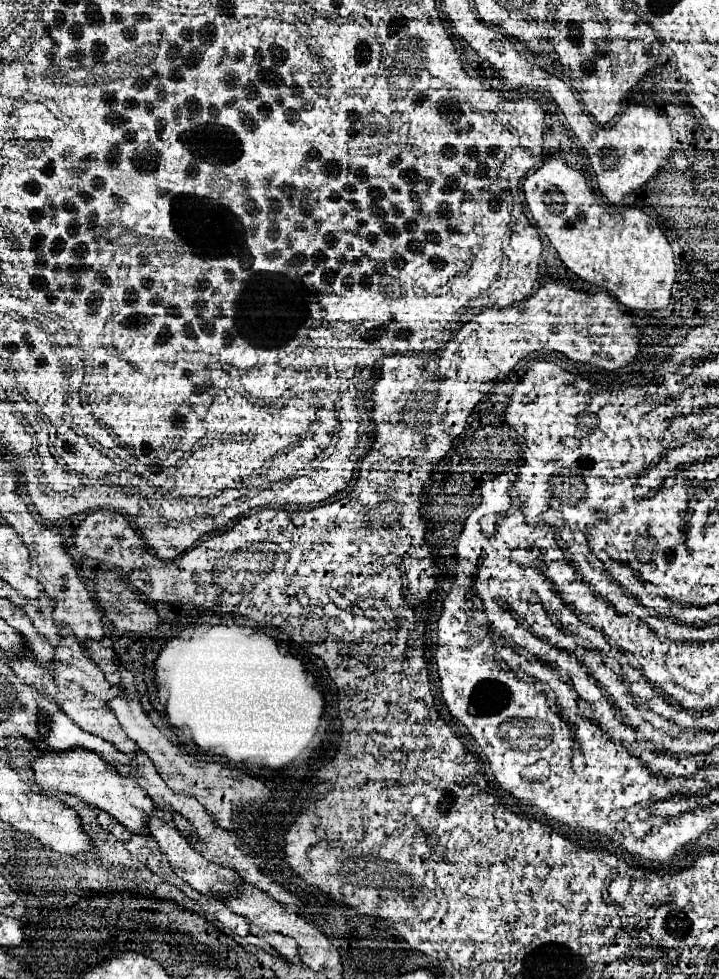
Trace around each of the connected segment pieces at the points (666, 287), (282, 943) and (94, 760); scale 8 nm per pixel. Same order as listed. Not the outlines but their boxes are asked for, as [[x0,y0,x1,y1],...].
[[523,159,678,311],[250,925,298,963],[32,747,162,833]]

